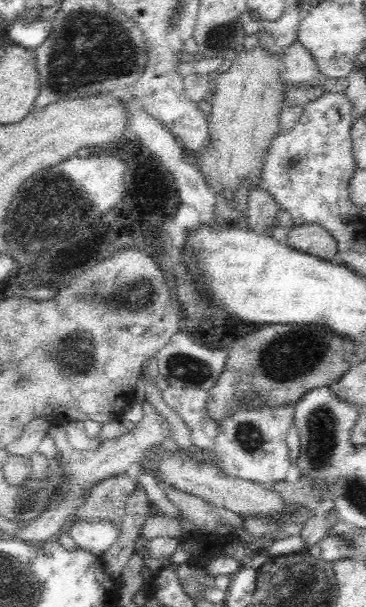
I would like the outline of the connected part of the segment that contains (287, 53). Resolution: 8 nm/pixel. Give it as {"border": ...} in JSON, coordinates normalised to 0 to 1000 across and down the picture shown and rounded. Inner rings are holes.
{"border":[[[817,68],[801,69],[768,87],[773,97],[773,115],[768,115],[768,133],[792,140],[833,140],[877,143],[891,135],[877,122],[855,91]]]}

